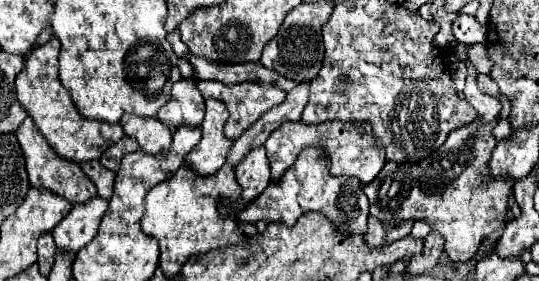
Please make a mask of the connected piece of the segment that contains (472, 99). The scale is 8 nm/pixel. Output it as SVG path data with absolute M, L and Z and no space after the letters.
M466 60L466 68L468 68L468 76L466 76L466 88L464 88L464 98L478 110L478 120L480 124L488 124L488 122L496 122L498 116L500 116L500 110L502 110L502 104L492 98L492 96L486 96L478 90L478 84L476 84L476 76L478 76L478 70L474 68L474 64L470 60Z

